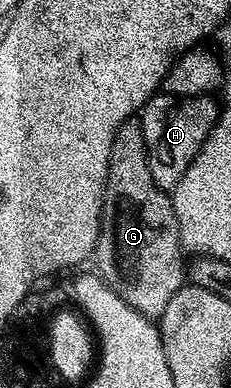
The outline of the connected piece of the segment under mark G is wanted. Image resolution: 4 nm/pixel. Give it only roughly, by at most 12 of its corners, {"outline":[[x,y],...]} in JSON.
{"outline":[[142,124],[110,144],[95,269],[146,317],[186,285]]}

